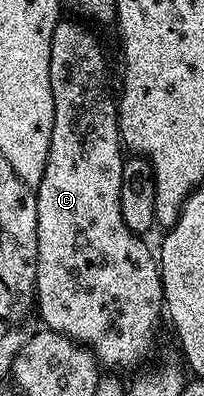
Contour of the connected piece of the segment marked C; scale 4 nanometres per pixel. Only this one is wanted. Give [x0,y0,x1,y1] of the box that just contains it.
[35,19,165,371]

